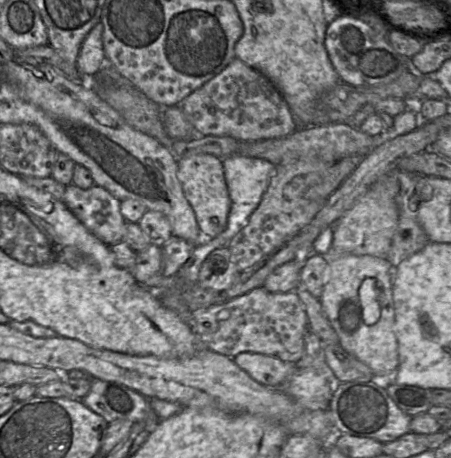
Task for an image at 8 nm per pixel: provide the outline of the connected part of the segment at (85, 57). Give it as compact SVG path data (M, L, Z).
M96 24L84 39L77 57L77 68L82 77L94 77L105 62L103 45L104 27Z

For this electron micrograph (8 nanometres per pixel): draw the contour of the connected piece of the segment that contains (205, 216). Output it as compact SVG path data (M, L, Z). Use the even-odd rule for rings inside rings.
M197 154L178 158L178 179L184 195L192 207L204 238L222 233L228 221L231 199L224 177L223 159L211 154Z

